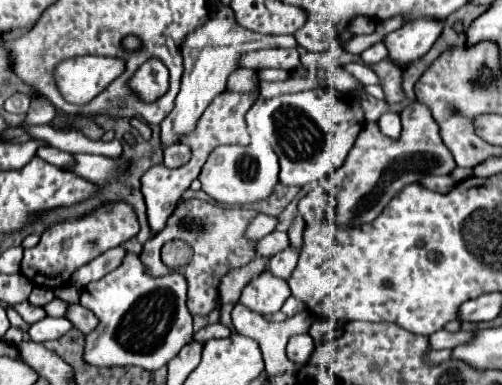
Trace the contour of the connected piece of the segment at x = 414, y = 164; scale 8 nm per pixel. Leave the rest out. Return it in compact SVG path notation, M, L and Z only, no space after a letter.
M412 103L402 111L400 139L384 137L376 123L366 123L346 157L346 163L330 175L330 183L334 187L332 197L336 199L332 221L338 227L362 227L372 223L390 203L390 199L402 191L402 187L428 175L448 175L454 167L456 163L452 153L442 143L438 125L426 105Z

